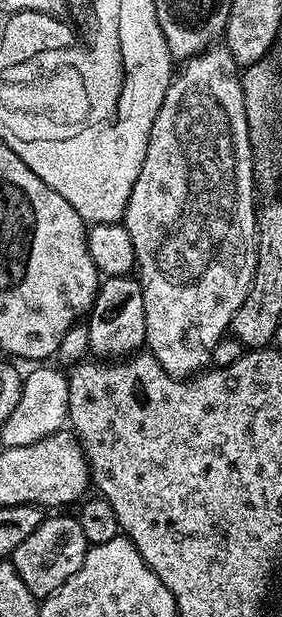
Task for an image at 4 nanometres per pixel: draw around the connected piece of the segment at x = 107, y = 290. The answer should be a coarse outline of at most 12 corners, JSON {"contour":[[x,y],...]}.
{"contour":[[134,274],[100,282],[85,319],[90,354],[130,357],[146,344]]}

